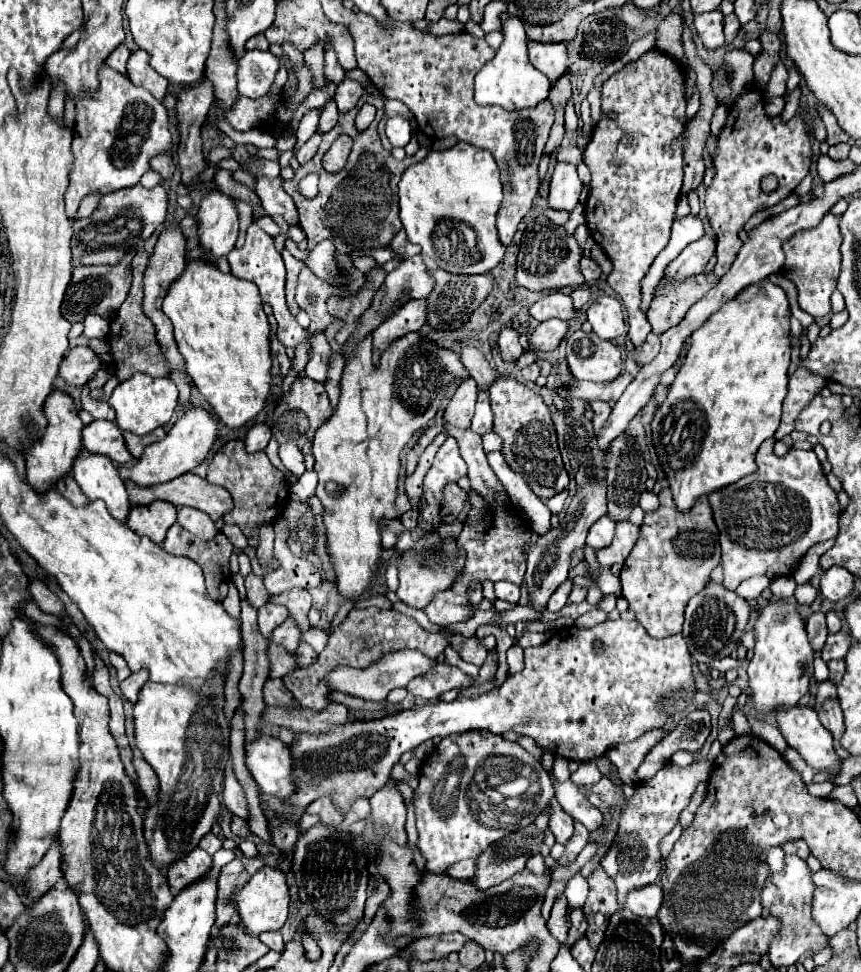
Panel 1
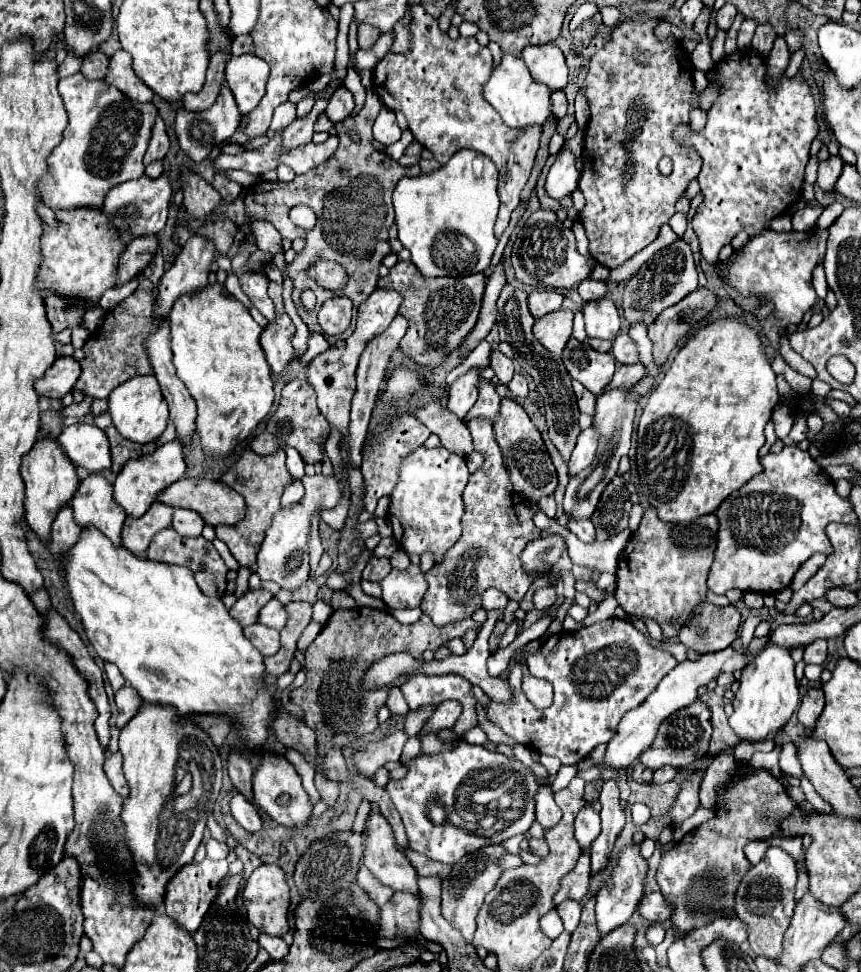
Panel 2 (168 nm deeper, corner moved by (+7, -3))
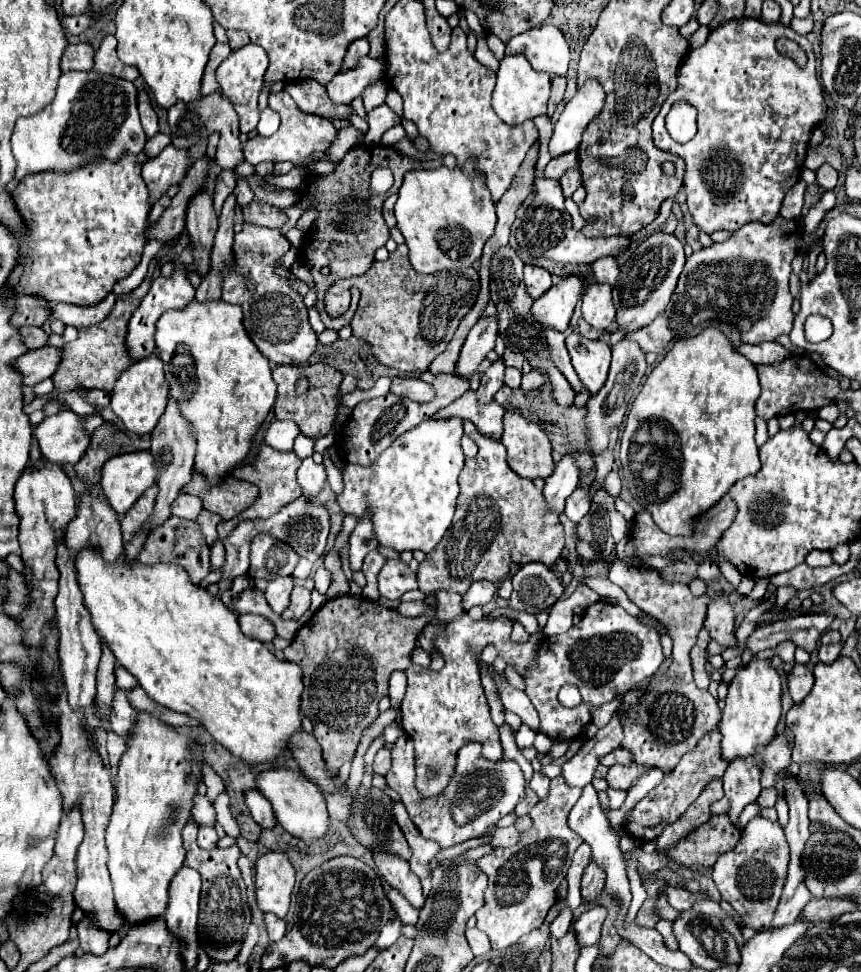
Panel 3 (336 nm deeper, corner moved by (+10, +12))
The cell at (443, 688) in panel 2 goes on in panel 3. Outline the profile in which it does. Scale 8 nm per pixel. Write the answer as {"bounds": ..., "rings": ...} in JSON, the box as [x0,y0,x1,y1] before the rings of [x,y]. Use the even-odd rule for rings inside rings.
{"bounds":[401,614,543,798],"rings":[[[461,614],[455,620],[447,622],[445,630],[441,630],[433,638],[435,648],[445,658],[445,666],[439,672],[421,666],[407,668],[409,686],[401,704],[401,726],[415,744],[415,788],[421,796],[429,798],[445,790],[455,772],[457,750],[467,742],[479,742],[483,746],[481,756],[485,760],[497,762],[503,758],[499,730],[491,720],[487,698],[479,680],[477,654],[481,654],[485,646],[493,644],[497,648],[497,656],[501,656],[509,666],[513,666],[517,674],[525,676],[529,668],[537,662],[537,650],[543,640],[543,634],[535,632],[529,636],[527,642],[517,644],[511,640],[511,626],[513,622],[509,618],[495,618],[493,622],[475,622],[467,614]],[[429,772],[433,772],[435,778],[427,780]]]}

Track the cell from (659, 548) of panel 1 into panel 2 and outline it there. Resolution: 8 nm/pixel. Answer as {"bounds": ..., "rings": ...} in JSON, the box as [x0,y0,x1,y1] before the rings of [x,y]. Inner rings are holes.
{"bounds":[614,507,718,639],"rings":[[[648,507],[644,511],[640,527],[632,533],[630,541],[626,543],[624,551],[620,553],[620,563],[616,571],[616,589],[614,597],[620,603],[620,607],[636,619],[652,619],[662,627],[662,633],[666,639],[676,637],[692,609],[706,599],[706,577],[714,559],[716,549],[716,531],[718,531],[718,519],[714,513],[708,513],[704,517],[694,519],[692,523],[666,523],[658,517],[656,507]]]}

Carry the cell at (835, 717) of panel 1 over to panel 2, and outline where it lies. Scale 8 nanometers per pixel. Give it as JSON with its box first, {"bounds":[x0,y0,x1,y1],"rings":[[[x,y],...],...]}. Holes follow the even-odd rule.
{"bounds":[798,687,824,731],"rings":[[[810,687],[808,693],[802,699],[802,705],[798,709],[798,721],[808,729],[814,731],[816,727],[816,719],[820,717],[820,713],[824,711],[824,691],[820,687]]]}

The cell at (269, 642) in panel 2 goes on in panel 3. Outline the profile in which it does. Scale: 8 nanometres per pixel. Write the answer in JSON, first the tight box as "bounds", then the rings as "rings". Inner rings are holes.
{"bounds":[239,614,275,642],"rings":[[[241,614],[239,626],[241,626],[241,632],[249,638],[257,638],[261,642],[271,642],[275,638],[275,630],[269,624],[269,620],[265,620],[257,614]]]}

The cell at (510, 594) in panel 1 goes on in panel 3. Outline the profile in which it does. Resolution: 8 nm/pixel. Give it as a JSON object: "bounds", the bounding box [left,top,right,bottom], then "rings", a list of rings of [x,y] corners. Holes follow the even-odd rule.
{"bounds":[461,580,497,612],"rings":[[[487,580],[473,582],[471,588],[463,594],[461,606],[463,606],[465,612],[467,612],[471,606],[477,606],[477,604],[479,604],[479,606],[485,606],[485,604],[489,604],[489,602],[493,600],[495,592],[497,592],[497,586],[495,586],[493,582],[487,582]]]}

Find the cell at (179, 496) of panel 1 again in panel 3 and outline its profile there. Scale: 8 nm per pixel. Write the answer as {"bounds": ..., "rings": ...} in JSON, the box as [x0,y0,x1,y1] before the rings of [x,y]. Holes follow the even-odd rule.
{"bounds":[181,472,259,520],"rings":[[[197,472],[193,474],[193,480],[185,484],[185,488],[181,488],[181,492],[199,496],[203,500],[203,508],[213,514],[219,514],[223,520],[239,516],[259,496],[259,488],[251,482],[243,482],[231,476],[231,484],[227,478],[225,482],[213,486],[205,484],[205,478],[197,476]]]}

